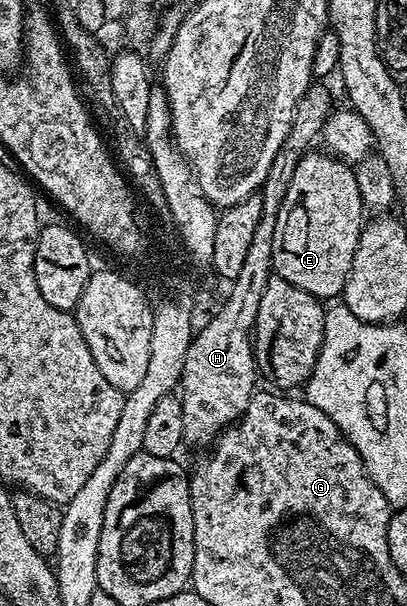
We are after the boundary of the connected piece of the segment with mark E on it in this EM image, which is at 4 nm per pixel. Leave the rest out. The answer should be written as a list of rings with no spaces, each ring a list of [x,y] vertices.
[[[327,151],[319,152],[306,152],[294,167],[294,179],[290,179],[290,187],[286,187],[286,199],[282,199],[278,223],[274,223],[272,267],[275,276],[286,279],[286,283],[294,283],[294,287],[302,287],[302,291],[310,295],[321,299],[339,298],[354,263],[360,232],[366,224],[366,206],[358,191],[353,166]]]

